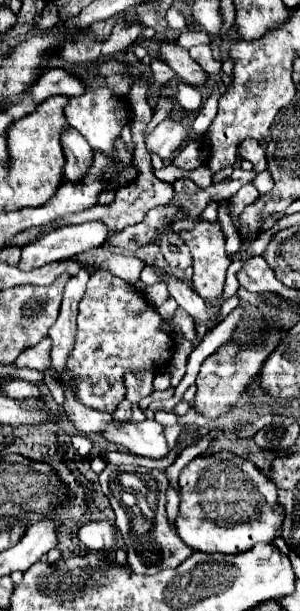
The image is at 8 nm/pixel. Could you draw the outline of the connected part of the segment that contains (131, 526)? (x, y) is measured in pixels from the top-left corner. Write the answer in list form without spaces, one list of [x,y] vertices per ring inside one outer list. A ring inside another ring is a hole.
[[[108,465],[100,473],[100,485],[102,485],[104,495],[110,499],[112,509],[116,513],[116,527],[120,529],[120,533],[124,537],[124,545],[128,551],[128,563],[140,575],[154,575],[158,571],[178,567],[184,559],[188,559],[192,555],[194,549],[184,545],[184,541],[178,539],[176,531],[170,529],[170,525],[166,521],[168,479],[166,479],[164,471],[156,469],[156,473],[154,471],[142,471],[140,473],[142,483],[146,487],[146,493],[140,493],[136,489],[126,489],[120,481],[122,473],[124,471],[120,471],[120,467]],[[120,507],[122,507],[122,513],[120,513]]]

